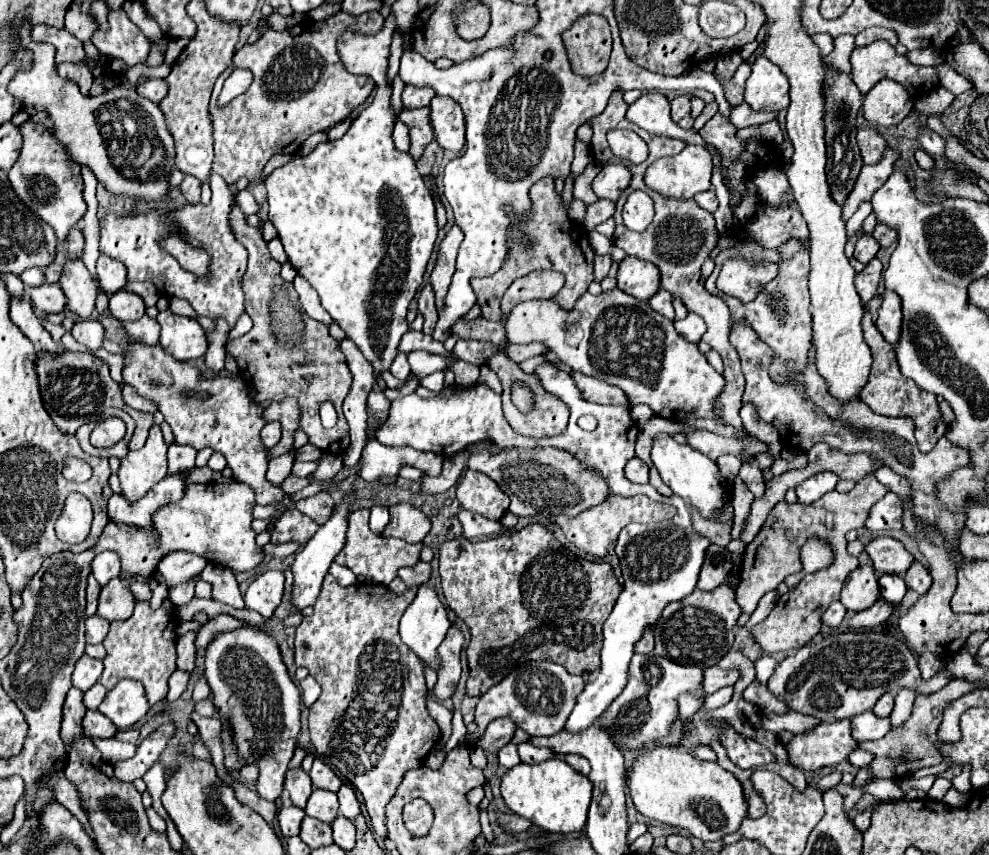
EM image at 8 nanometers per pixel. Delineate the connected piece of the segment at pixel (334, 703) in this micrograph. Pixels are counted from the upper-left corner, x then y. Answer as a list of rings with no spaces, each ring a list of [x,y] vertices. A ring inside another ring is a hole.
[[[326,574],[312,616],[304,616],[302,624],[296,628],[296,666],[308,668],[310,676],[314,676],[322,686],[320,698],[310,706],[310,740],[316,752],[328,758],[326,764],[338,776],[354,784],[362,794],[376,838],[386,838],[384,806],[396,794],[404,772],[422,766],[428,752],[440,740],[440,728],[424,704],[428,688],[420,658],[400,640],[398,634],[398,620],[412,602],[414,594],[416,588],[408,588],[404,596],[396,596],[386,586],[368,582],[342,588],[332,574]]]

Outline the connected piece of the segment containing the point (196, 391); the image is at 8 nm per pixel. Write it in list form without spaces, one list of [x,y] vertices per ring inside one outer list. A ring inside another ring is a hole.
[[[130,342],[126,348],[126,366],[122,376],[124,382],[130,384],[140,396],[146,396],[158,404],[158,410],[166,416],[166,422],[174,432],[176,444],[190,444],[196,450],[210,446],[212,450],[224,454],[234,478],[254,490],[256,504],[282,510],[282,500],[286,494],[280,486],[272,486],[266,478],[268,456],[260,442],[260,430],[266,424],[262,418],[262,408],[250,398],[244,378],[202,378],[196,366],[174,360],[164,354],[158,344],[144,346],[140,342]]]

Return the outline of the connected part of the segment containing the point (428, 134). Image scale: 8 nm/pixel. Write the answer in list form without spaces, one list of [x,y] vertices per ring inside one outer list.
[[[428,108],[404,110],[398,116],[410,128],[410,140],[412,140],[412,146],[416,146],[416,148],[424,148],[434,138],[434,134],[432,134],[432,122],[428,120],[428,112],[430,112]]]

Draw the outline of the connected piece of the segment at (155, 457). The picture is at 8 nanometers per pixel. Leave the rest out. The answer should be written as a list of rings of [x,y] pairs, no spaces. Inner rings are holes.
[[[152,426],[148,432],[148,440],[140,450],[128,452],[120,460],[118,478],[122,494],[128,502],[136,502],[146,496],[154,484],[158,484],[166,472],[166,450],[162,432],[158,426]]]

